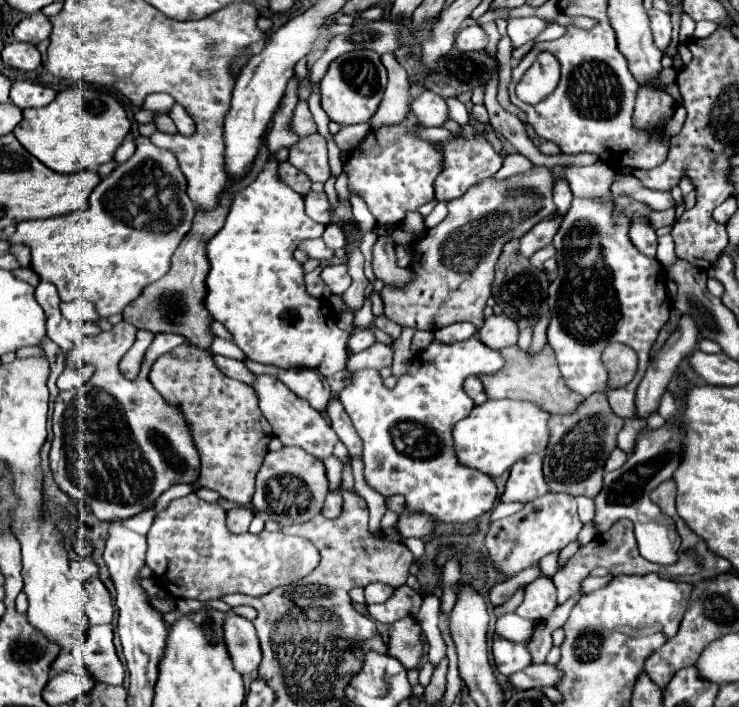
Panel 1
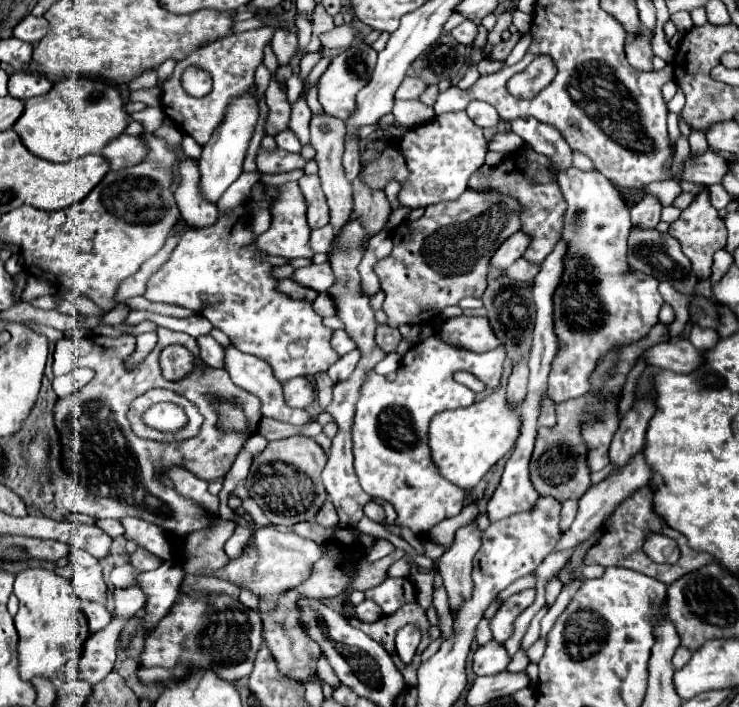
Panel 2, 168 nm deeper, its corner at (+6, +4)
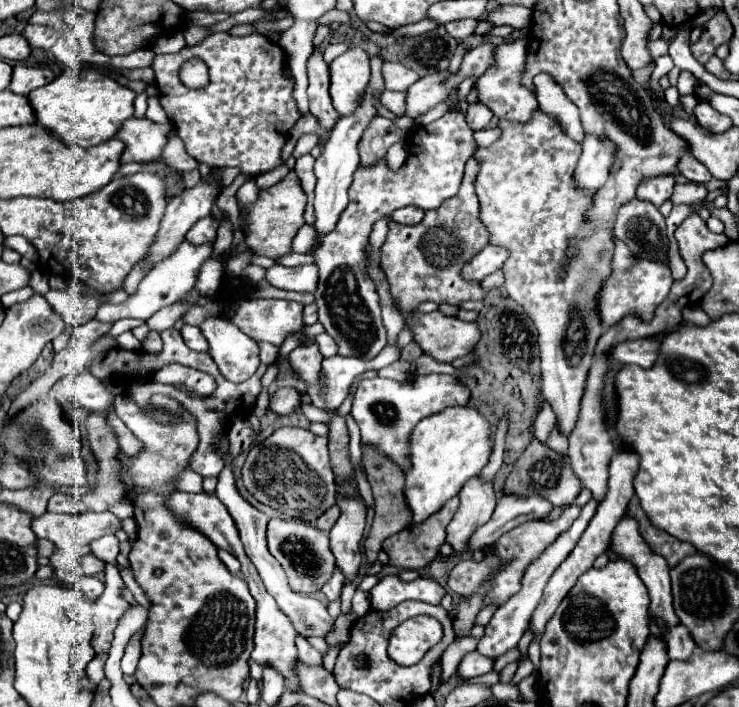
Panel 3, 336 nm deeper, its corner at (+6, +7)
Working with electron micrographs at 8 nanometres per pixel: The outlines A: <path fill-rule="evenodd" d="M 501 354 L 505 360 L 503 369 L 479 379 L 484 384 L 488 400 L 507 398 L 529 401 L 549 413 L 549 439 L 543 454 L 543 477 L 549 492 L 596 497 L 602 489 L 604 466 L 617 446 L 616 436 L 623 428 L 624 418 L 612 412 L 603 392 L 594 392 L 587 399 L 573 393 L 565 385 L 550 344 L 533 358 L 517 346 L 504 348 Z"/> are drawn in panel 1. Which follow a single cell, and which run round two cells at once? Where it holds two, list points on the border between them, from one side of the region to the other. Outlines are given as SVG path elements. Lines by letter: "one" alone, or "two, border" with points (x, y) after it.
A: two, border (583, 399), (572, 412), (567, 414), (551, 414), (549, 416)

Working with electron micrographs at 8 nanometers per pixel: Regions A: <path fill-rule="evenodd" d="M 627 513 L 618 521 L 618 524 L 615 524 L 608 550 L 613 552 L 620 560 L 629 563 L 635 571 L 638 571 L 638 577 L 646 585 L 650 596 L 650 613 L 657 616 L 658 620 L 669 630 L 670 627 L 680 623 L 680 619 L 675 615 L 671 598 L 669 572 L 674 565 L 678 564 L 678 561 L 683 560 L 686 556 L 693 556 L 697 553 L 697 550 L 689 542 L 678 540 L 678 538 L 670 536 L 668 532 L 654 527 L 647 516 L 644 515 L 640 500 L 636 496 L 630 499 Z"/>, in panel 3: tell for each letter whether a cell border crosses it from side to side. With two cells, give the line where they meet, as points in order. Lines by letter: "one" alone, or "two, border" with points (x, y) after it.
A: two, border (628, 514), (638, 520), (638, 531), (651, 548), (665, 558), (670, 568)

